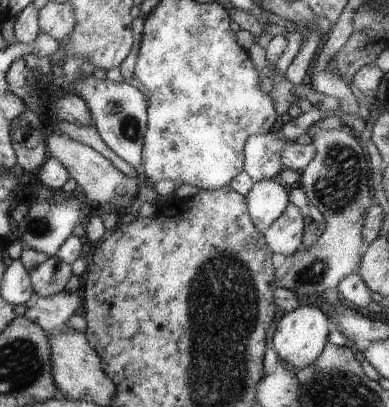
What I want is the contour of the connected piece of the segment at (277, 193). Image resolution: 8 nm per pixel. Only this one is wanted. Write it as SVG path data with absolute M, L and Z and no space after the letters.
M274 179L256 182L245 198L250 219L262 233L288 209L288 192Z

